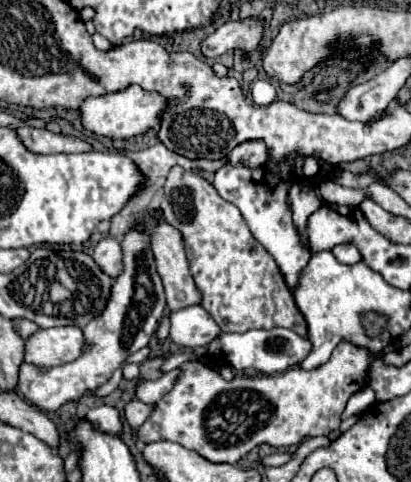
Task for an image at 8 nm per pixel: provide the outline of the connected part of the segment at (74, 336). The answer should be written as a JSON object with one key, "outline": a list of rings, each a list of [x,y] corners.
{"outline":[[[77,326],[37,330],[25,340],[25,362],[49,368],[73,362],[81,356],[83,332]]]}

